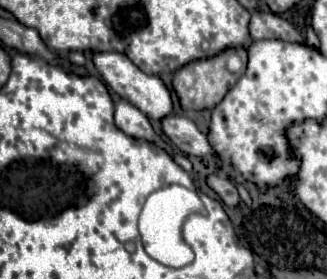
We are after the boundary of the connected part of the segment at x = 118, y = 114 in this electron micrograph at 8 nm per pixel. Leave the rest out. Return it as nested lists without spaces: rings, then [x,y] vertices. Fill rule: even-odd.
[[[120,99],[116,103],[116,111],[114,111],[114,121],[118,125],[120,131],[124,131],[130,137],[138,137],[138,139],[154,139],[154,129],[148,121],[148,117],[134,107],[132,103],[128,103],[128,99]]]

